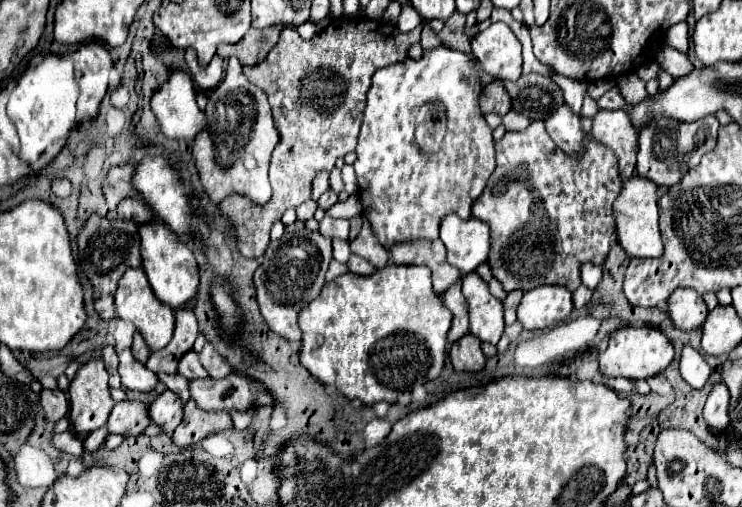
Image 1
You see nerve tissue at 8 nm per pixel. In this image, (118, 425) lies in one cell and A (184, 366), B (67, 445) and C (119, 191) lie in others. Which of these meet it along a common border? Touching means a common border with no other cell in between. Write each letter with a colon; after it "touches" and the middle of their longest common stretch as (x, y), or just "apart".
A: apart
B: apart
C: apart

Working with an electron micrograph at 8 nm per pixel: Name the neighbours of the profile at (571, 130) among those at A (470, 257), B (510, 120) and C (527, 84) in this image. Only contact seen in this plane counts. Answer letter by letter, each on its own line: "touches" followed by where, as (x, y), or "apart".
A: apart
B: apart
C: touches (553, 109)

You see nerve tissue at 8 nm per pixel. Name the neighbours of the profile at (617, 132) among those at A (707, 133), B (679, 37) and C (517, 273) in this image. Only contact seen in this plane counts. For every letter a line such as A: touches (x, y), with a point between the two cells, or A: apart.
A: touches (637, 151)
B: apart
C: touches (611, 150)

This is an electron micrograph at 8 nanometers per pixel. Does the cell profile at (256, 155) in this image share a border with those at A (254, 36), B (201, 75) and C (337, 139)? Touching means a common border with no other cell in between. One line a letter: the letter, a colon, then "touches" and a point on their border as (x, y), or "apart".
A: touches (237, 58)
B: touches (222, 78)
C: touches (263, 90)

